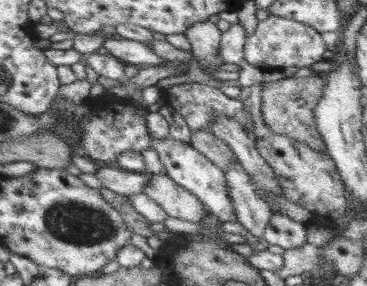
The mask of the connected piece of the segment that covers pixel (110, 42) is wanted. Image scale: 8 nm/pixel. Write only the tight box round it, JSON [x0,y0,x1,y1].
[103,39,163,68]

